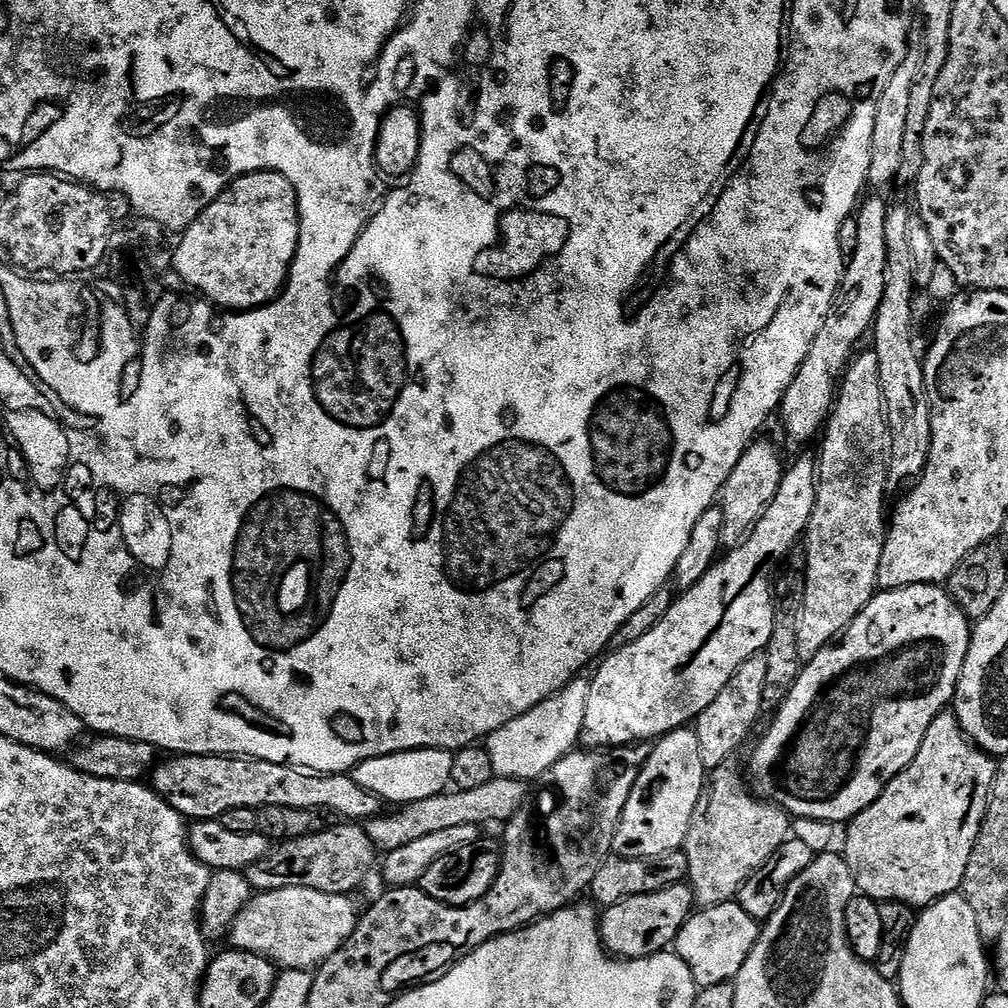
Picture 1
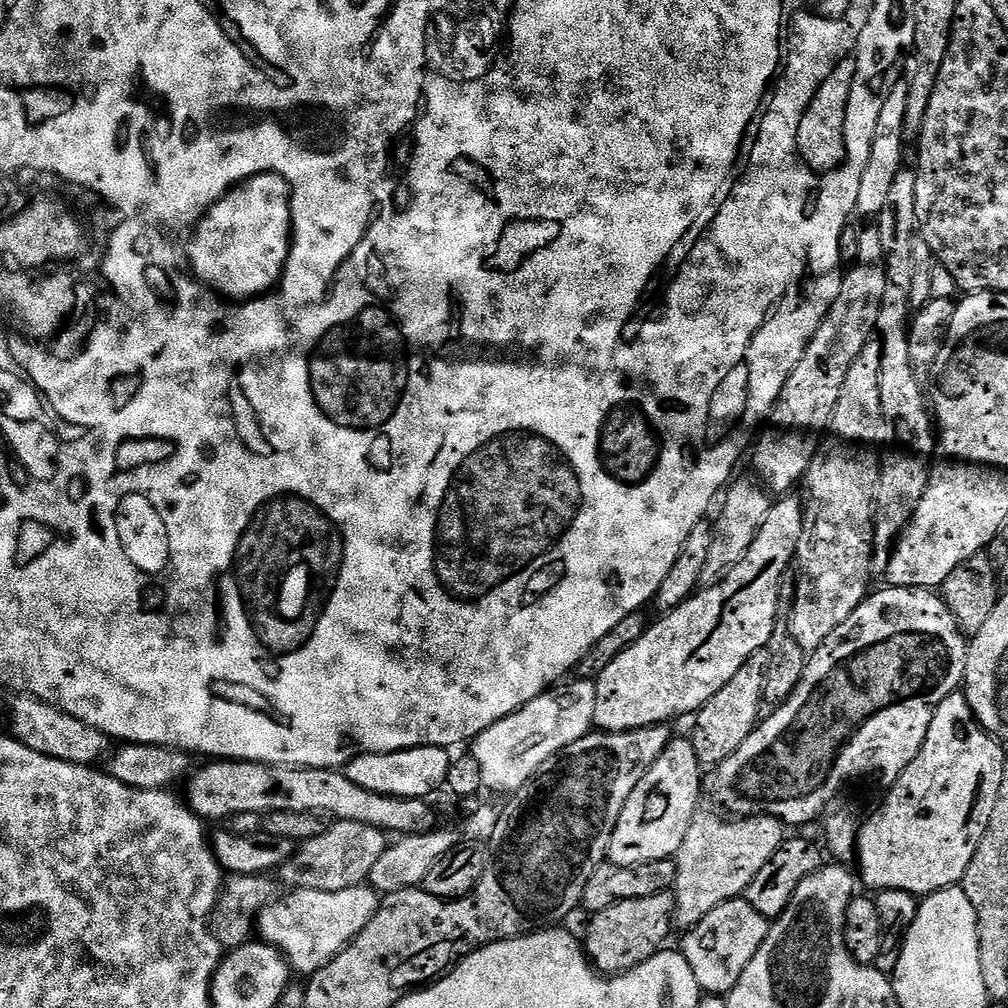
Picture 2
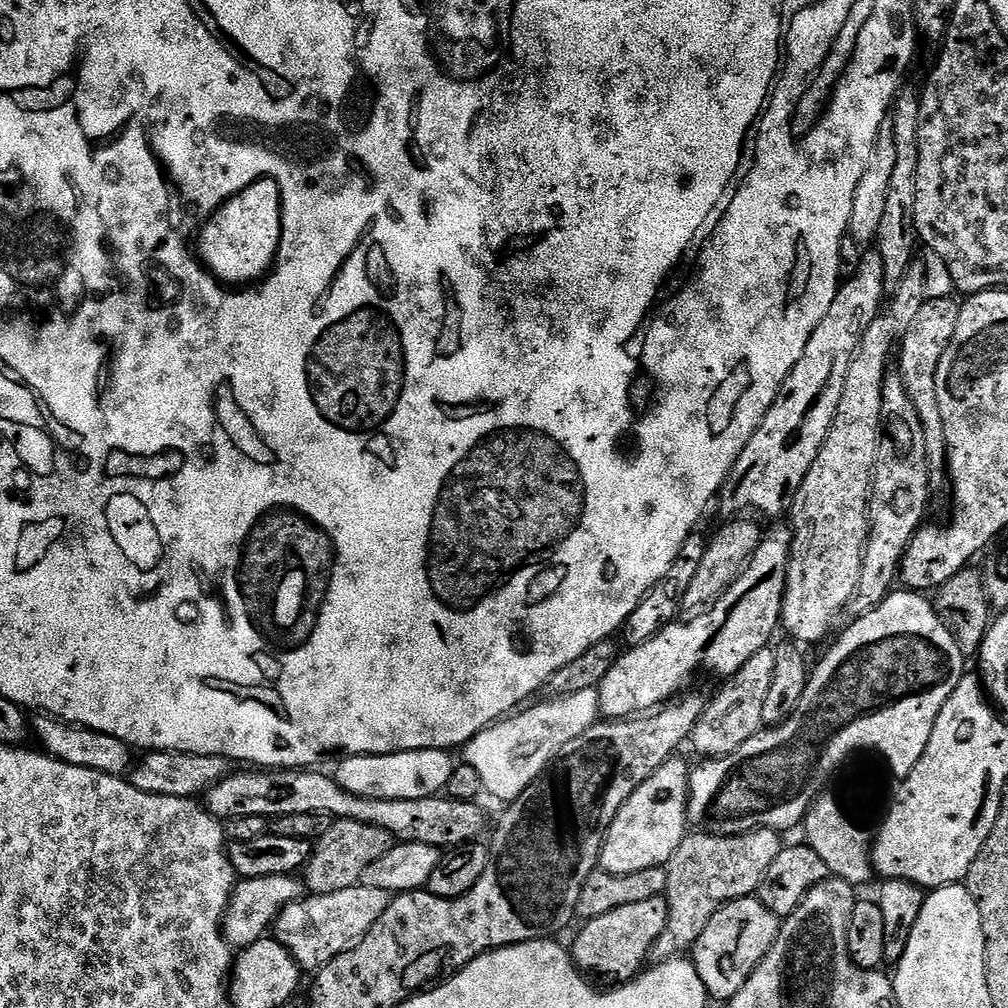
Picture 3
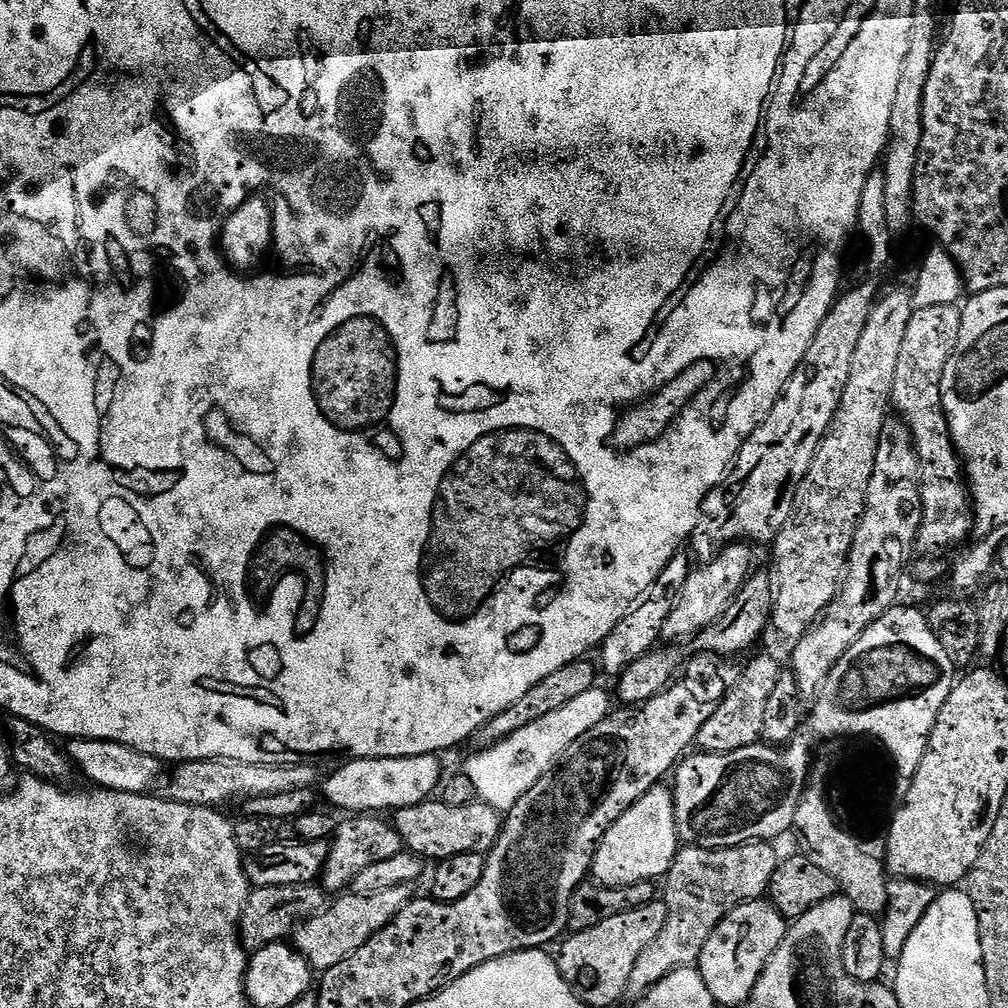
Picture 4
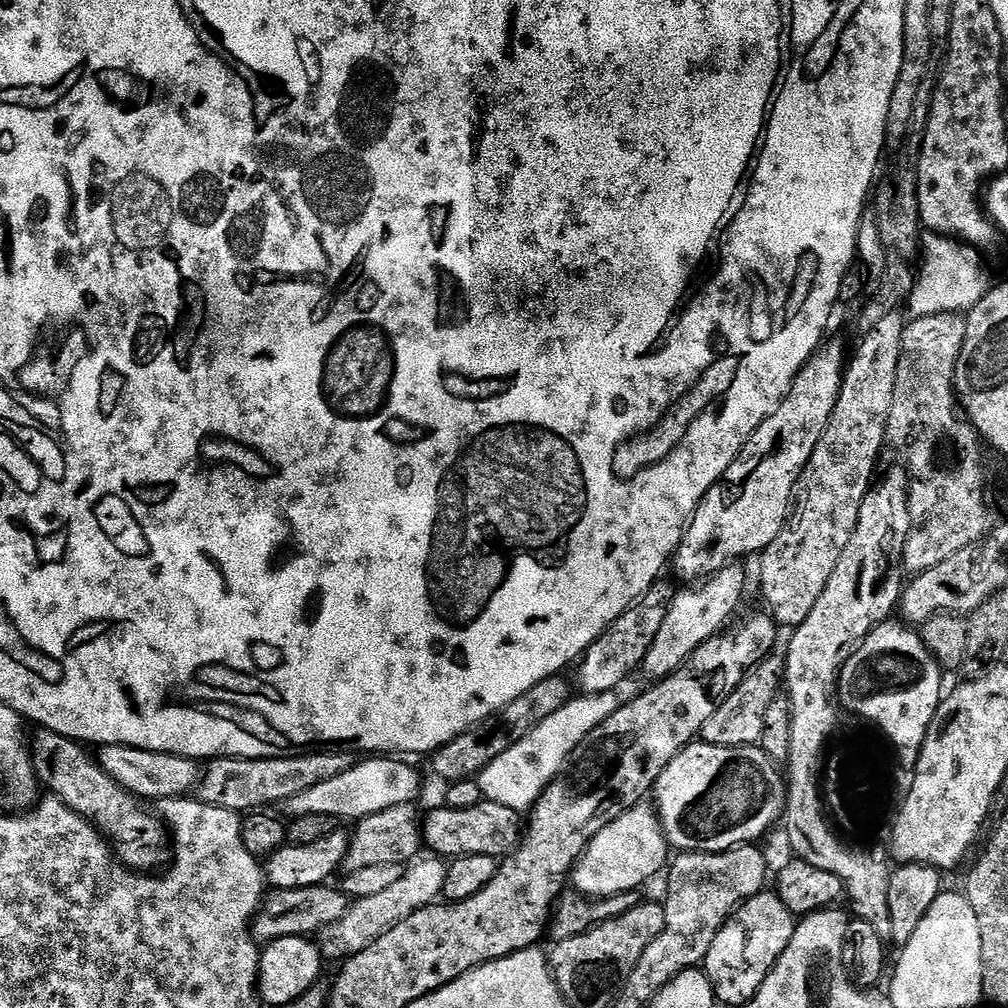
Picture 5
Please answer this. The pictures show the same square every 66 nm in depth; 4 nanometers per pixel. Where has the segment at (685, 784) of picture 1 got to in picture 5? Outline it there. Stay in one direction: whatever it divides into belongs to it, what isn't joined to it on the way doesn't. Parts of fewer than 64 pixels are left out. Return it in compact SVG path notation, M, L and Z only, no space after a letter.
M641 802L635 808L623 812L614 818L614 822L610 822L610 826L598 830L598 834L588 843L587 850L572 869L570 877L571 887L581 896L599 898L635 892L643 889L647 880L665 871L670 860L670 845L664 836L655 807L648 805L647 808L646 805Z

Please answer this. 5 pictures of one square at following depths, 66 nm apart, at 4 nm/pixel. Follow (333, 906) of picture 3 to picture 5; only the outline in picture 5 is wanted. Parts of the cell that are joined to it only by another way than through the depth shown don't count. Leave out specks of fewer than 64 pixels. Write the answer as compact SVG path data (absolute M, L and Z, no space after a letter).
M420 858L411 866L405 867L400 873L398 882L394 882L388 889L382 890L379 894L374 894L371 898L352 900L342 918L336 922L330 922L318 933L318 947L320 955L325 961L336 960L343 962L348 957L366 950L386 930L398 926L410 914L422 910L427 904L435 904L441 899L444 891L444 879L446 878L446 864L440 858Z

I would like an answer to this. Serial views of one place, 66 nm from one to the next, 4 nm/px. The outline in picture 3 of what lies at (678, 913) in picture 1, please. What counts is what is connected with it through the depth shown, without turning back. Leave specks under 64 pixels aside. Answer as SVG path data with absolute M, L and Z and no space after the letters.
M659 896L631 906L618 906L610 910L610 914L602 914L602 918L587 921L583 927L576 941L570 944L570 955L576 967L593 981L605 980L608 986L626 984L640 975L640 963L651 957L662 930L668 928L668 902L664 896Z

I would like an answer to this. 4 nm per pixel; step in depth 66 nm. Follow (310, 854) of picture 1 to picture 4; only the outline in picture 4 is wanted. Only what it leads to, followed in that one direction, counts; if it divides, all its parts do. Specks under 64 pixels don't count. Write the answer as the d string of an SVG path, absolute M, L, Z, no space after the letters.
M352 814L341 819L336 825L336 835L331 841L332 849L326 858L326 866L322 873L322 887L325 893L340 894L351 889L354 878L362 874L374 862L383 862L386 858L394 858L394 854L405 851L395 823L388 824L380 814Z

